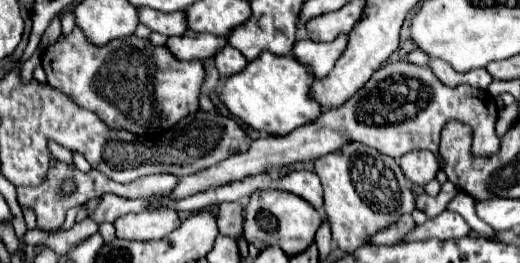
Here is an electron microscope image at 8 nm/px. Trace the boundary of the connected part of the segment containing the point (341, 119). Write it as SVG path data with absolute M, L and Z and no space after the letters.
M390 62L382 66L368 84L356 92L342 108L326 112L320 116L320 120L306 124L304 128L296 128L296 132L290 132L282 138L262 136L258 140L250 142L250 148L242 154L230 156L222 160L220 164L214 164L212 168L206 168L202 172L196 172L192 176L180 178L176 188L164 196L152 196L152 198L120 198L116 194L104 194L98 200L98 206L90 212L90 218L98 224L102 222L114 222L116 218L130 214L130 212L142 212L150 206L160 204L162 200L182 200L186 196L206 192L236 180L242 180L246 176L258 174L258 172L276 172L276 168L288 168L288 164L298 164L306 160L314 160L316 156L324 156L328 152L334 152L336 148L344 146L348 140L360 140L394 160L398 160L402 154L418 148L418 150L430 150L440 166L442 158L438 152L440 146L440 132L448 120L458 120L472 128L472 156L476 158L488 158L500 152L500 138L496 136L496 120L498 120L498 108L494 98L486 90L472 88L468 84L450 88L444 86L426 66L414 66L408 62Z

